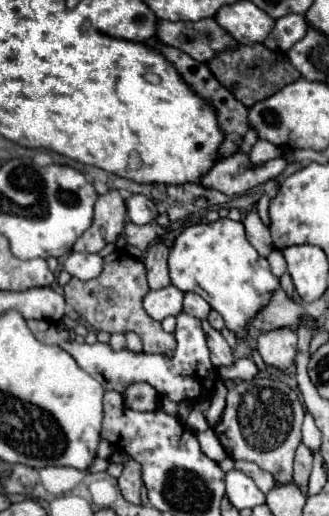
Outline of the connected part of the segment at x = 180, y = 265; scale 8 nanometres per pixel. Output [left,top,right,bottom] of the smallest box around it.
[170,218,280,338]

